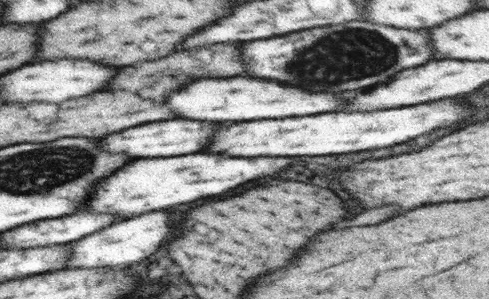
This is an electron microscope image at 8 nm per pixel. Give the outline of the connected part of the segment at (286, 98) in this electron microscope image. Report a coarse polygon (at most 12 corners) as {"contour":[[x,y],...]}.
{"contour":[[201,79],[167,97],[177,117],[255,121],[343,107],[263,79]]}

